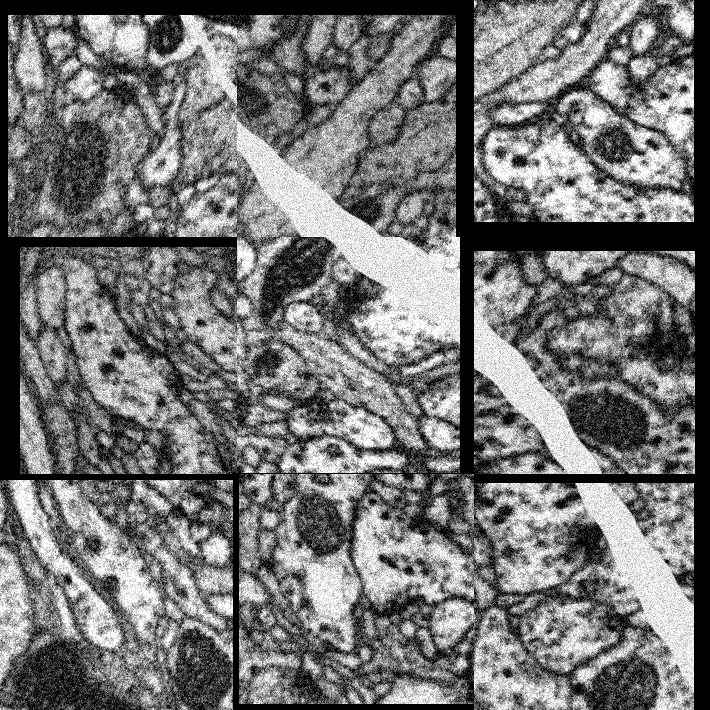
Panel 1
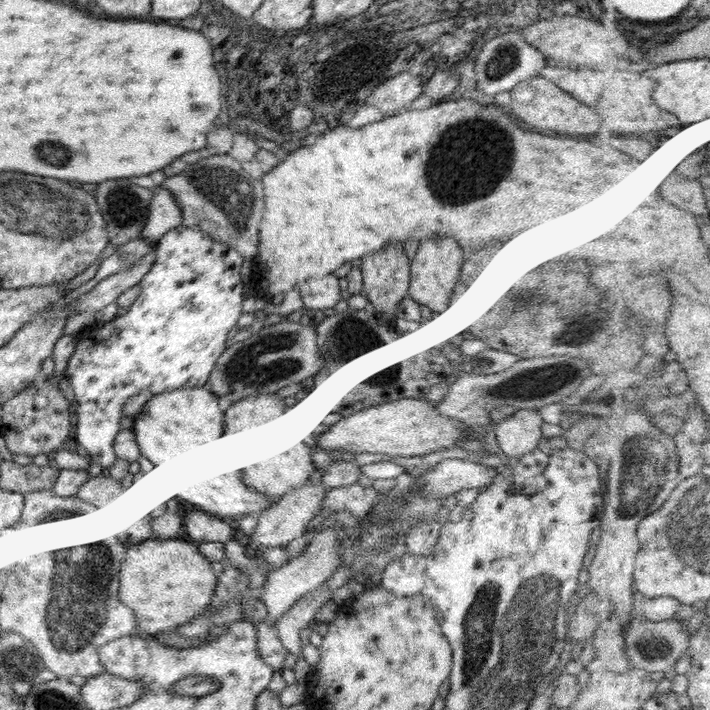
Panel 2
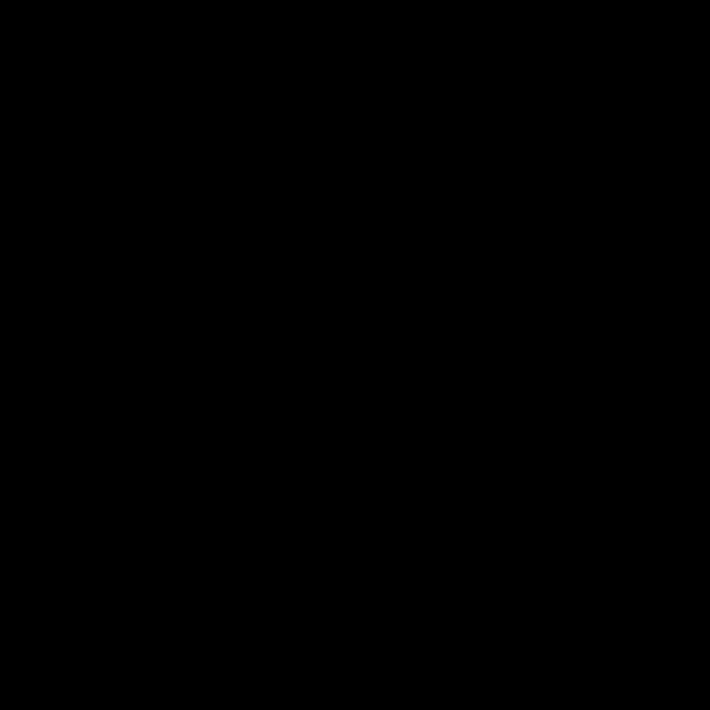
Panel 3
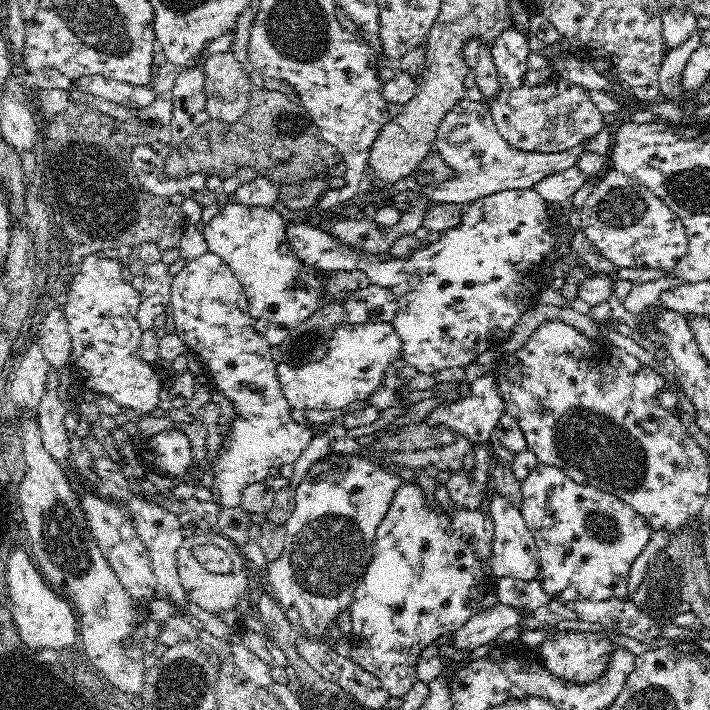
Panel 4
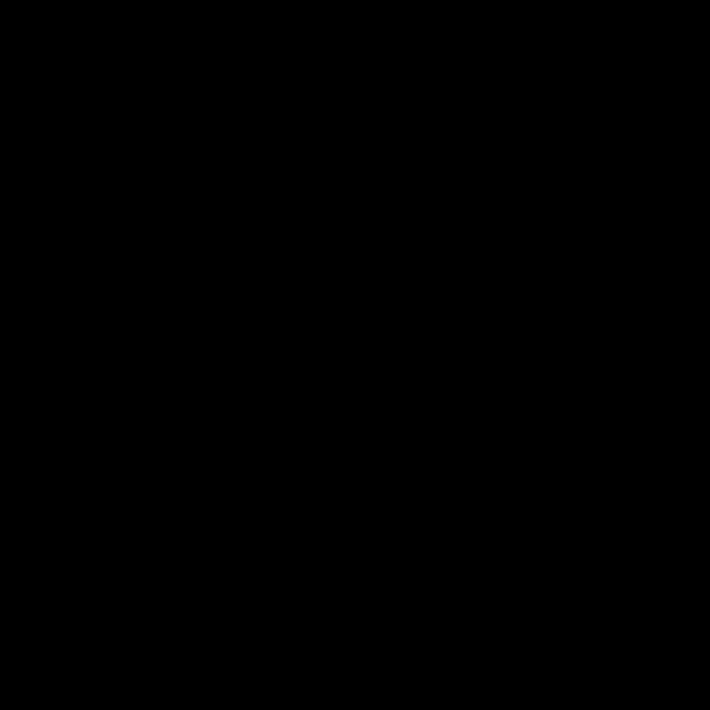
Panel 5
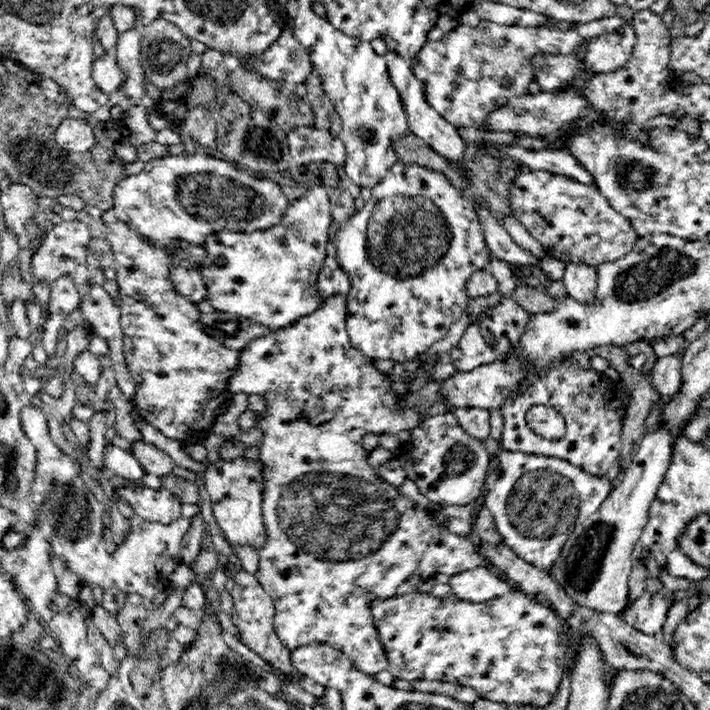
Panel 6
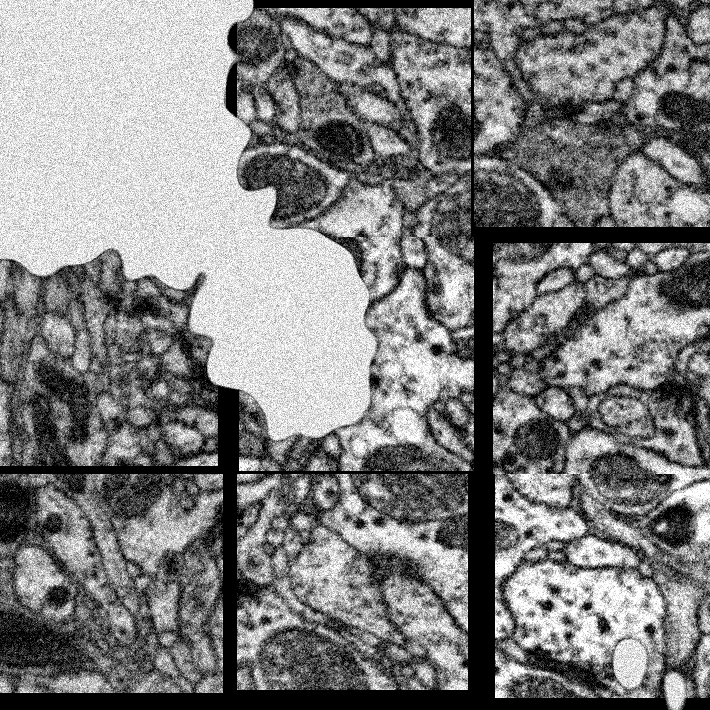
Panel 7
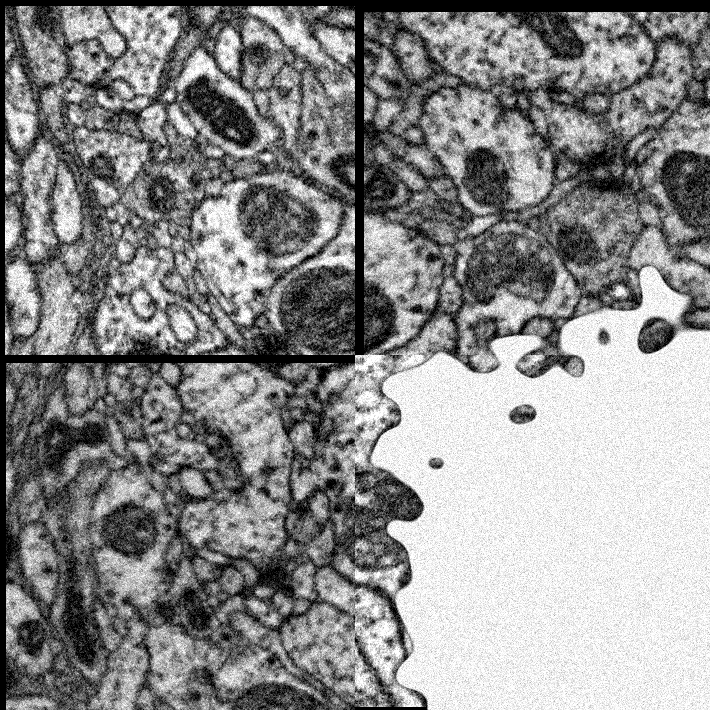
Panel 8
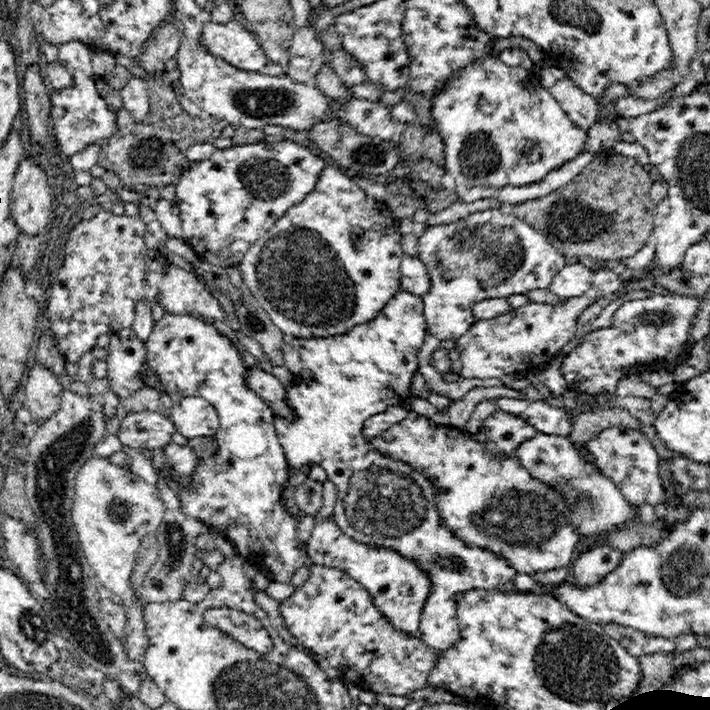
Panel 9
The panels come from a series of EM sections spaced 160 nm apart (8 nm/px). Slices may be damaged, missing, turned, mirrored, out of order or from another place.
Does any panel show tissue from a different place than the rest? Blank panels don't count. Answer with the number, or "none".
2

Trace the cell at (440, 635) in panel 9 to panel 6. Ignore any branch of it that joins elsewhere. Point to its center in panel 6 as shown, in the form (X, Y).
(340, 547)

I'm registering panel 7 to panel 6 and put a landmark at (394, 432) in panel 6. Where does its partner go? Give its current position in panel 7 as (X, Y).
(455, 409)

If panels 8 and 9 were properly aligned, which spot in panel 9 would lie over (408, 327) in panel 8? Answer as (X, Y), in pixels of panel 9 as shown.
(367, 303)

